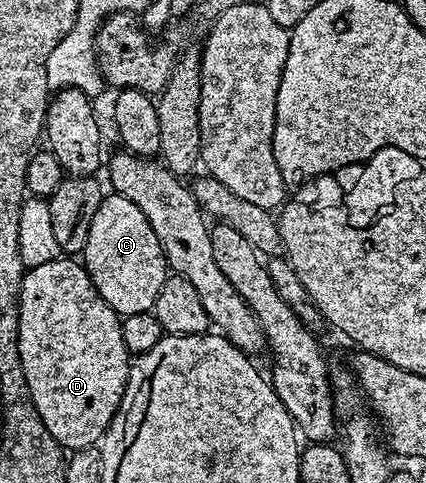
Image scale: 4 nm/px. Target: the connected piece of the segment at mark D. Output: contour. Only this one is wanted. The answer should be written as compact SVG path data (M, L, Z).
M59 259L50 263L26 269L22 274L22 290L20 291L20 363L24 363L24 376L28 378L28 391L32 391L32 400L36 402L36 411L40 411L40 419L44 419L44 427L52 431L52 439L60 443L63 450L77 451L97 446L105 437L112 419L122 402L122 396L126 390L126 380L130 377L132 354L124 347L124 335L122 334L122 322L119 314L96 291L92 279L86 274L85 264L78 265L74 259Z

